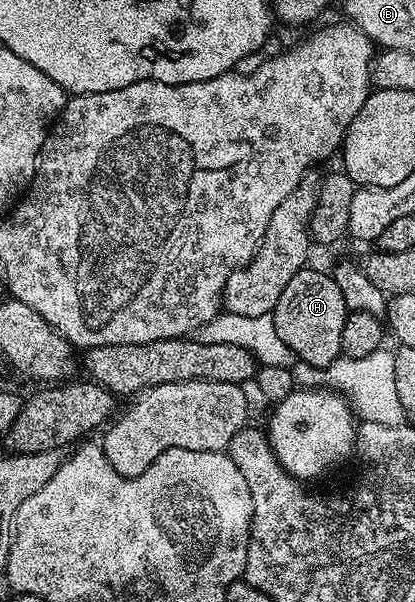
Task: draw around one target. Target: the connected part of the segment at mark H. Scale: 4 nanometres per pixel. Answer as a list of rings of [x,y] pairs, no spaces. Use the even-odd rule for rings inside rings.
[[[305,268],[290,280],[290,284],[286,284],[271,315],[278,336],[293,350],[297,359],[305,366],[323,368],[341,357],[342,332],[349,313],[335,277],[331,273]]]

